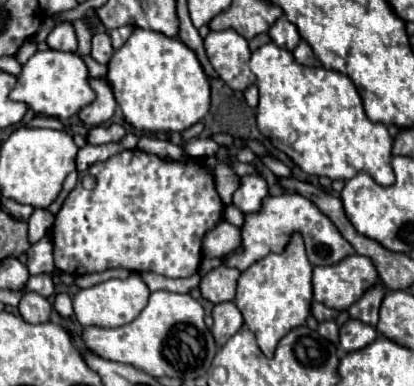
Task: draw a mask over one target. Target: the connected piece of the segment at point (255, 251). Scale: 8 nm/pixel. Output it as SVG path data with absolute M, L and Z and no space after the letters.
M285 193L279 197L267 197L263 201L261 211L245 215L245 225L241 227L243 231L243 247L241 253L243 257L251 263L263 259L269 251L271 253L283 253L283 249L289 245L293 233L299 233L305 241L307 257L311 259L313 265L335 265L341 259L349 257L355 253L351 243L343 239L339 229L331 223L327 215L323 215L313 201L299 193Z

